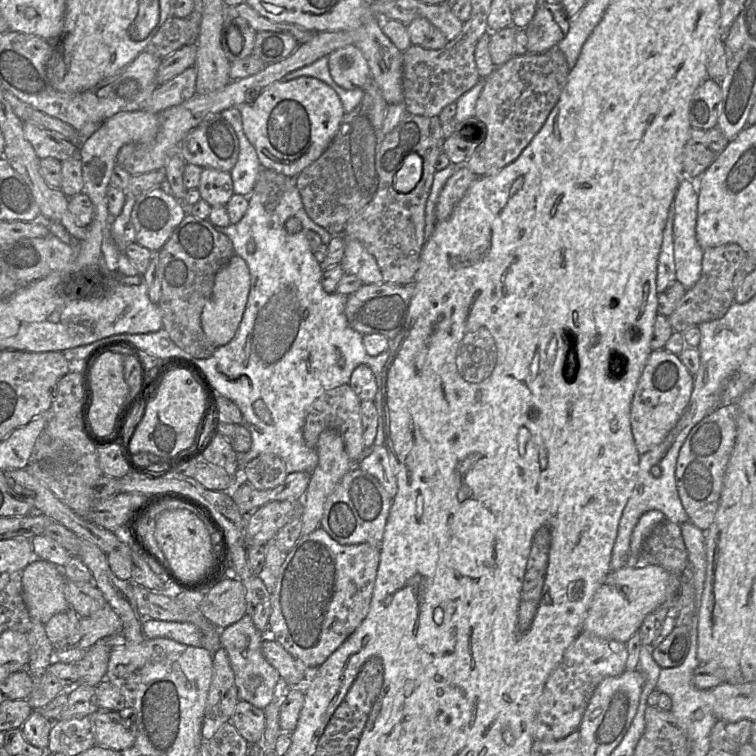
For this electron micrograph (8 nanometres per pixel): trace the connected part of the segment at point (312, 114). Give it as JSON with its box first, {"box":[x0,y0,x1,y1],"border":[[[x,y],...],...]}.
{"box":[239,76,344,177],"border":[[[301,76],[290,81],[275,81],[262,88],[253,102],[239,106],[243,131],[256,149],[262,168],[275,170],[290,177],[297,177],[300,172],[320,157],[334,138],[344,110],[335,90],[323,81]]]}

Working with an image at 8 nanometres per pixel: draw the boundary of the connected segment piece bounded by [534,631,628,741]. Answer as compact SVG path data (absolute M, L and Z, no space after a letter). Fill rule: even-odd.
M582 631L565 650L562 660L545 683L535 718L534 739L556 741L578 731L595 688L604 678L622 674L627 657L626 643Z

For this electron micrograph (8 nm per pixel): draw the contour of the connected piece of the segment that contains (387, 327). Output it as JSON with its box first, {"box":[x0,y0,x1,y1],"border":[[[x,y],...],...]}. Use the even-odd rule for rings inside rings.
{"box":[345,280,414,339],"border":[[[414,280],[404,285],[363,284],[357,291],[347,296],[345,315],[352,329],[366,334],[382,334],[394,339],[405,326],[409,304],[414,292]]]}

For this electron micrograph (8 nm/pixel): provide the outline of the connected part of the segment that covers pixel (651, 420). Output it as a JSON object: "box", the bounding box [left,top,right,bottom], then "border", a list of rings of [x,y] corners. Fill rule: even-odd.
{"box":[631,350,694,454],"border":[[[652,350],[639,378],[631,404],[631,428],[638,452],[644,454],[664,441],[685,411],[693,390],[694,376],[678,355]]]}

